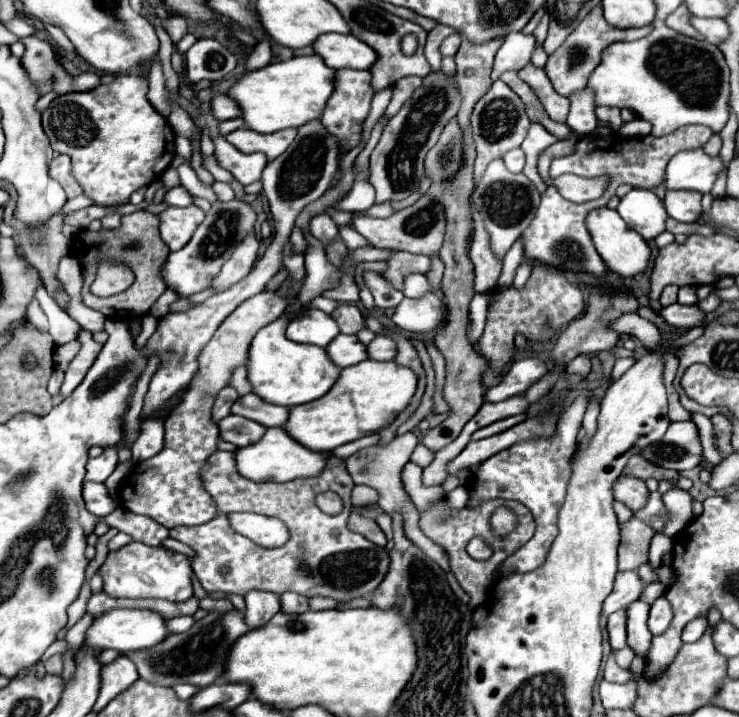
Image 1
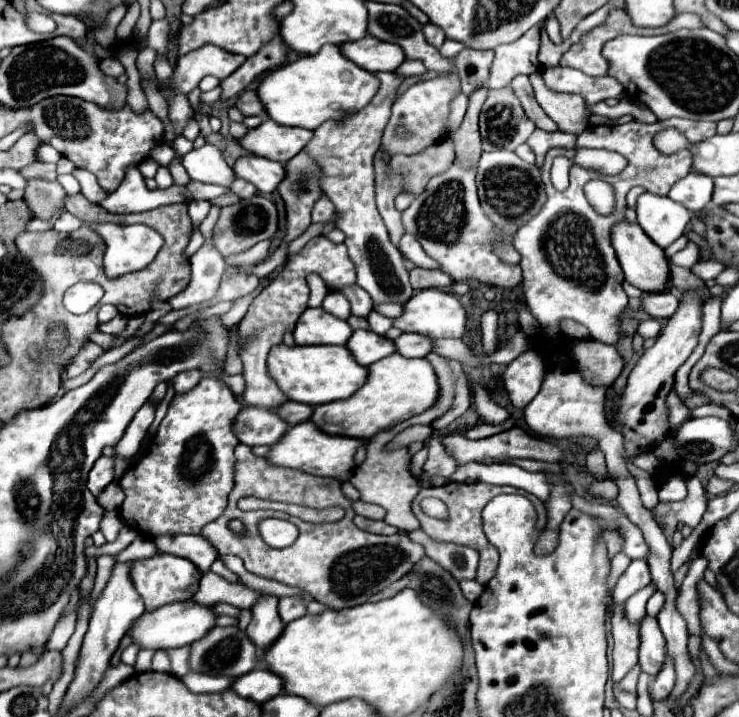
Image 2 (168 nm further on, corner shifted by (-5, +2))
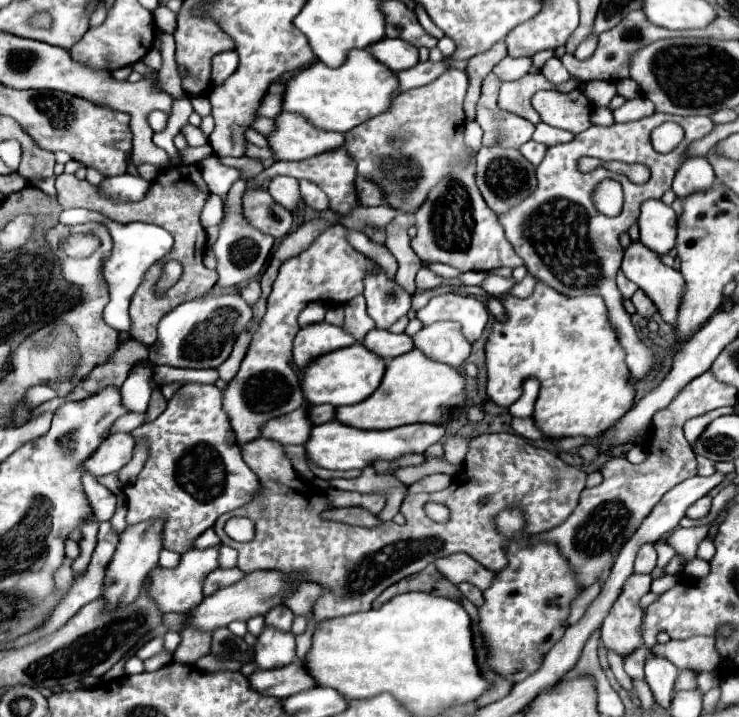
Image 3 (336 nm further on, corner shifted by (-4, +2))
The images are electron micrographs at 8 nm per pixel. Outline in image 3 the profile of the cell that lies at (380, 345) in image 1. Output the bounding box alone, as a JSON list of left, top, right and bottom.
[414,322,472,368]

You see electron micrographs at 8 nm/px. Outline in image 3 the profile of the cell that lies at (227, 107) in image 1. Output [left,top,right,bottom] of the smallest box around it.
[258,82,284,118]

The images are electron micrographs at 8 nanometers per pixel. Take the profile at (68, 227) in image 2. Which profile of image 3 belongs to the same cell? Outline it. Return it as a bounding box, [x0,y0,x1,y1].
[60,208,172,334]

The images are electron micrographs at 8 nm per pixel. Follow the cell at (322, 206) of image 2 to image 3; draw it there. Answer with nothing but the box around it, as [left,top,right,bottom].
[300,180,328,210]

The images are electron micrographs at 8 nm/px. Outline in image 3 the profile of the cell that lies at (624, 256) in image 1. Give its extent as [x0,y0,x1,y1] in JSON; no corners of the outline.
[622,242,684,326]

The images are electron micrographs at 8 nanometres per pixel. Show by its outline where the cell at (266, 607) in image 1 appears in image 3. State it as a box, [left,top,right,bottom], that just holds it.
[254,628,296,670]

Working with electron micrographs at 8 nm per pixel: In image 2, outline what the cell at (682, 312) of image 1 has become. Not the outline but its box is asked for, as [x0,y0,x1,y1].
[643,294,677,318]

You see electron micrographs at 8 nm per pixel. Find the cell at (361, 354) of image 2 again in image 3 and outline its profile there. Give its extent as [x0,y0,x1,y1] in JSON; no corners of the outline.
[364,328,414,360]

